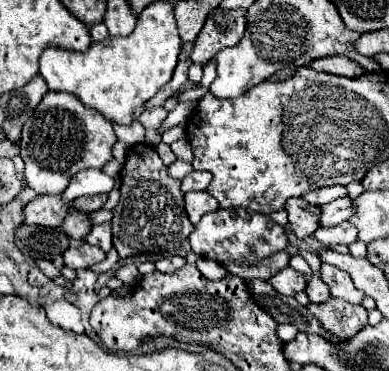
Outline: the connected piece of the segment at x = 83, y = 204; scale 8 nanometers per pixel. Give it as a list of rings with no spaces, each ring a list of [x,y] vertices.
[[[107,194],[81,196],[81,198],[75,198],[75,200],[73,200],[75,208],[79,208],[79,210],[85,210],[85,212],[95,212],[95,210],[99,210],[99,208],[101,208],[105,202],[107,202]]]

